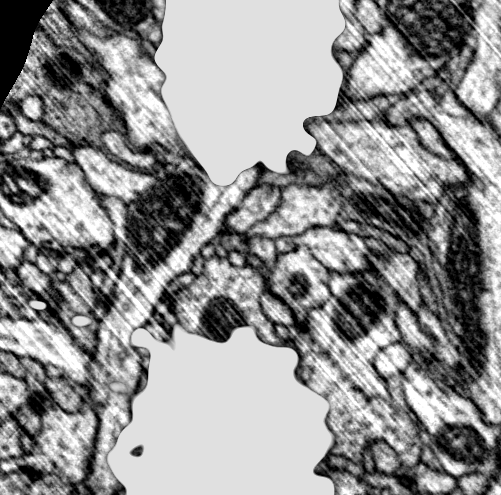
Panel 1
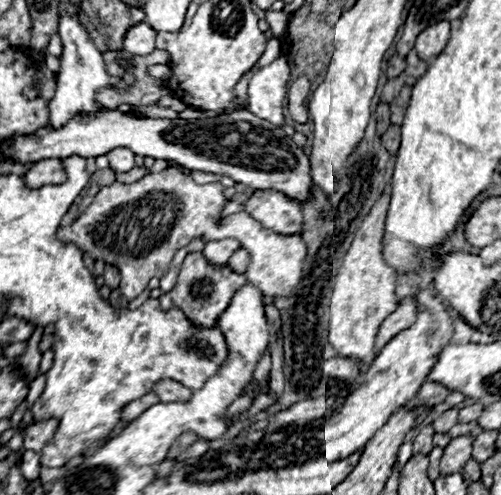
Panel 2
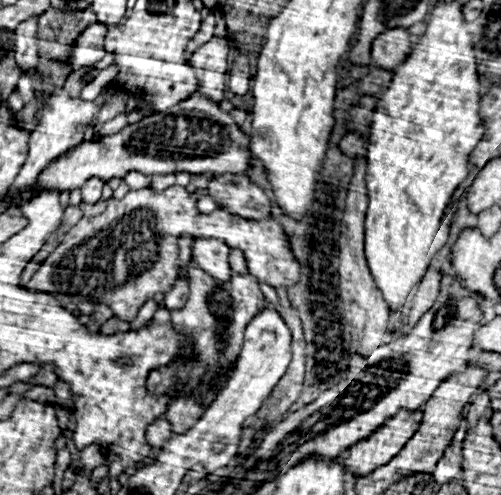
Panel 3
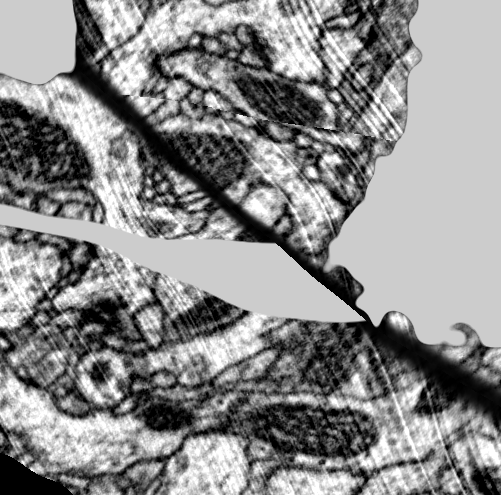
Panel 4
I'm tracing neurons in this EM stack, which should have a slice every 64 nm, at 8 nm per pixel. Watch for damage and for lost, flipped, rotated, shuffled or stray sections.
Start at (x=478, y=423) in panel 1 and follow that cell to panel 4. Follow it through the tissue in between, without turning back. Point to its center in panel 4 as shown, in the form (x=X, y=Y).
(x=104, y=379)

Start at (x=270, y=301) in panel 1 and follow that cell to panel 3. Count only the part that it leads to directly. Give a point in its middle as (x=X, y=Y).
(x=173, y=300)

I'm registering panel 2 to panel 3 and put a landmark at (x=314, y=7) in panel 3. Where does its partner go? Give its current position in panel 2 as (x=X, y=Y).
(x=375, y=2)

